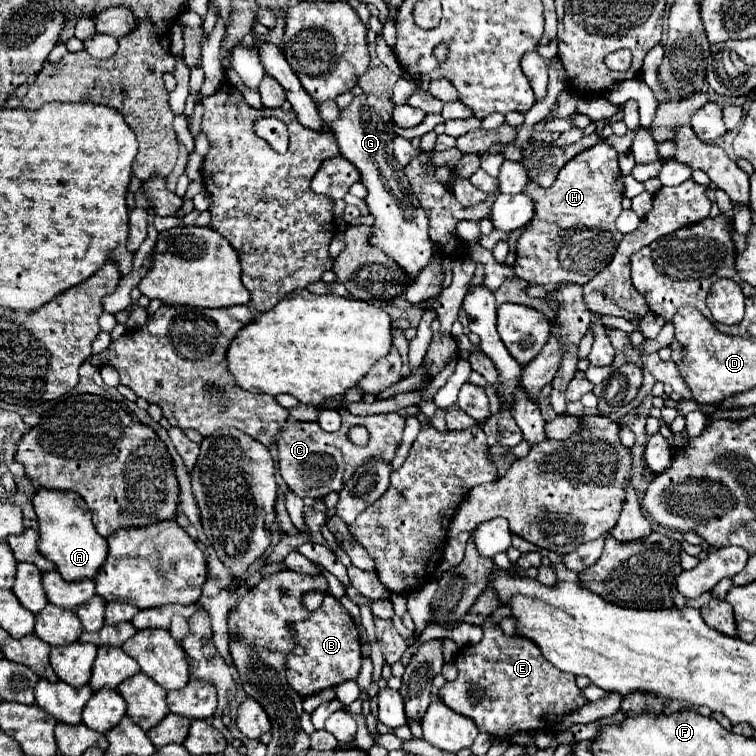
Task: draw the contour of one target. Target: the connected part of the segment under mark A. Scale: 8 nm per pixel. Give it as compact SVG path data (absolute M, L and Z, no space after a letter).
M39 490L33 496L33 506L39 520L39 550L45 554L47 560L51 560L59 574L73 582L89 578L93 580L95 574L101 570L101 566L107 560L107 538L101 538L101 534L93 528L93 520L89 516L89 508L81 496L75 492L65 490Z

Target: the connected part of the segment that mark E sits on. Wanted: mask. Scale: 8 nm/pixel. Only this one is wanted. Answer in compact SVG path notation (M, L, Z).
M491 616L485 620L483 638L475 646L463 646L457 652L455 666L459 668L459 676L453 682L447 682L439 696L441 700L455 712L469 716L481 732L487 732L495 738L511 738L515 732L535 732L535 730L553 730L557 722L579 708L583 708L589 700L585 700L583 692L575 684L573 674L565 674L557 670L551 662L545 660L535 642L525 636L507 636Z

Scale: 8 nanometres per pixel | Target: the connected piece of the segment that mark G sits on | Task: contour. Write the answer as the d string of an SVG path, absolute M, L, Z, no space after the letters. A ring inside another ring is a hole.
M357 96L353 102L341 110L341 116L329 126L341 150L341 156L355 164L361 174L361 182L367 186L369 194L365 198L369 212L375 216L375 232L369 240L373 246L379 246L385 254L389 254L411 278L415 278L431 258L433 242L427 234L427 216L415 196L403 168L397 164L393 156L393 126L391 116L383 108L383 102L377 96Z

